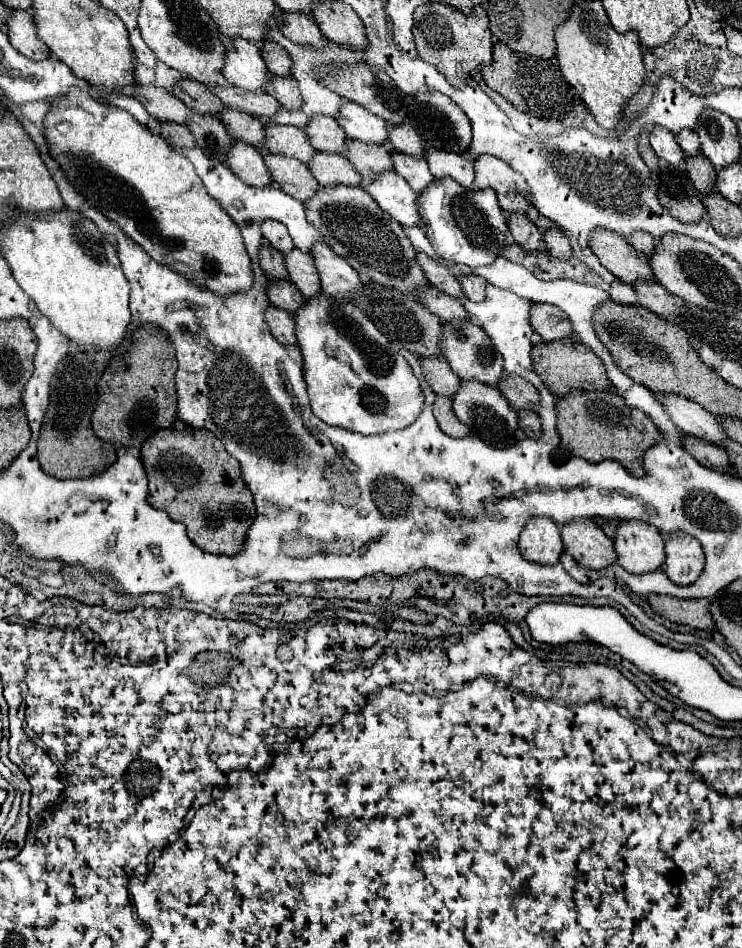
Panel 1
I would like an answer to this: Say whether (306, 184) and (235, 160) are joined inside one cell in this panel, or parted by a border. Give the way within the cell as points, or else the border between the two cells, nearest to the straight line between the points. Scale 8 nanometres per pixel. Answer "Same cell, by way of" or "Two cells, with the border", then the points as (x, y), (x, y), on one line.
Two cells, with the border (263, 151), (263, 160), (265, 161), (265, 164), (269, 167), (269, 170), (271, 171), (271, 176), (273, 177), (274, 183)

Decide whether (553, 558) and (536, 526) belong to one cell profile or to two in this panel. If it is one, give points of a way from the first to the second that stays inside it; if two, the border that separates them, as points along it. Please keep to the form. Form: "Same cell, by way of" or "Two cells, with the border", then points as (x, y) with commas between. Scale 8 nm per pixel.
Same cell, by way of (547, 546), (540, 544)

